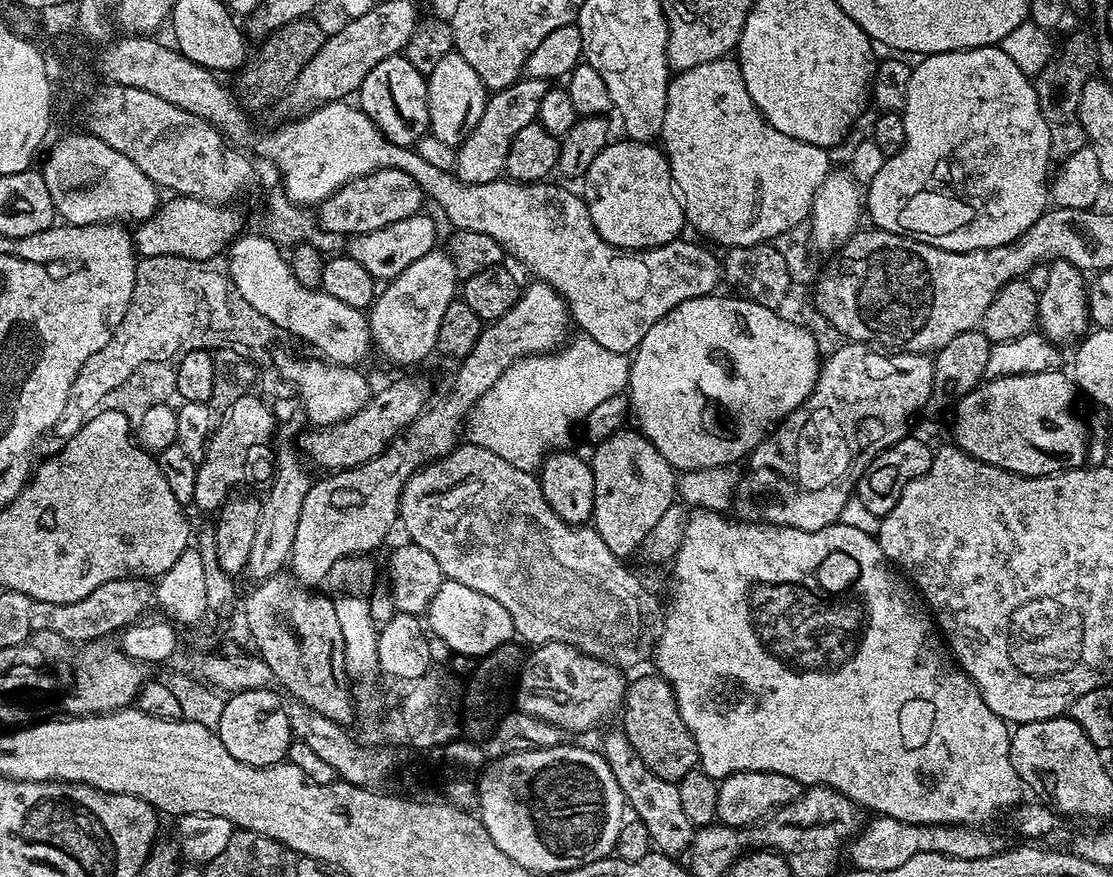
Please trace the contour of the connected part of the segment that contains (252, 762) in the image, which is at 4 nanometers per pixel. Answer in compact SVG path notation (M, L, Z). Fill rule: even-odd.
M259 688L233 692L225 699L221 721L214 731L222 746L226 746L226 750L230 750L230 754L234 754L238 762L246 762L246 766L255 768L268 768L272 764L281 763L287 757L294 737L290 718L284 709L285 701L280 700L279 695L281 693L272 688Z

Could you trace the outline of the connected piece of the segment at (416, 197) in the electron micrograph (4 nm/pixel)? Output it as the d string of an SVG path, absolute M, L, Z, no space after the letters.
M377 168L375 172L362 178L354 178L346 186L342 186L333 196L326 198L318 205L318 219L327 232L337 232L346 238L361 236L370 230L382 230L382 226L390 226L398 222L398 218L410 218L421 211L420 203L425 203L426 197L421 192L418 182L410 178L402 170L393 168Z

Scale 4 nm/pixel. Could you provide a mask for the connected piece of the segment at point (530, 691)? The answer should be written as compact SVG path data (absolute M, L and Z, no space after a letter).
M562 642L533 647L527 653L519 674L515 707L564 729L568 734L588 732L598 727L607 716L615 712L617 715L624 702L626 679L621 669Z

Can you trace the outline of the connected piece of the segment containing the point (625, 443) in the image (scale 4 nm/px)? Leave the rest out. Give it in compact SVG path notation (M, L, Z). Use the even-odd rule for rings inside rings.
M621 430L599 441L590 455L594 474L591 523L614 555L628 558L654 530L654 525L678 500L678 472L639 430Z

